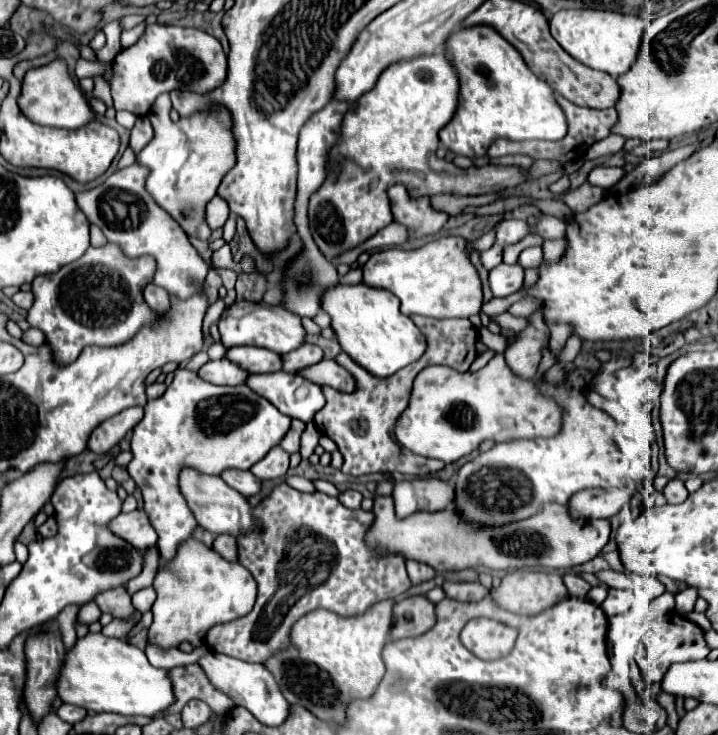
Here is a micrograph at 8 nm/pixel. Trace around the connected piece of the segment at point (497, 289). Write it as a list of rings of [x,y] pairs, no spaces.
[[[500,263],[490,271],[490,289],[494,297],[508,297],[522,287],[524,269],[520,265]]]

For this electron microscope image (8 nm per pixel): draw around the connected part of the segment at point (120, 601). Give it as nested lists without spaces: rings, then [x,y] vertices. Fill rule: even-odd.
[[[126,585],[108,589],[104,593],[98,593],[96,603],[100,603],[102,613],[110,613],[112,617],[130,617],[134,613],[134,607],[130,603],[130,593],[126,591]]]

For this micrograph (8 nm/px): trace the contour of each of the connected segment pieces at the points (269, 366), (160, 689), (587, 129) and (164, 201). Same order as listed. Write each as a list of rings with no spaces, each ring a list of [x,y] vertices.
[[[232,347],[226,349],[224,359],[240,365],[248,373],[274,373],[280,371],[280,355],[262,347]]]
[[[88,633],[86,637],[78,639],[72,649],[66,651],[64,663],[60,667],[60,677],[56,681],[56,693],[62,703],[84,707],[86,711],[94,713],[120,713],[120,715],[144,715],[154,719],[160,711],[174,703],[174,693],[166,669],[156,669],[148,663],[144,651],[130,645],[124,639],[110,639],[102,633]]]
[[[556,95],[554,99],[562,107],[562,111],[566,115],[566,121],[568,121],[568,133],[566,133],[564,139],[560,139],[560,141],[522,141],[522,143],[508,141],[508,139],[498,139],[490,145],[488,155],[516,155],[516,153],[520,153],[520,155],[532,157],[534,161],[536,159],[556,161],[560,165],[560,169],[564,169],[564,165],[568,161],[584,157],[584,149],[588,149],[592,143],[610,135],[612,123],[616,123],[616,109],[614,107],[610,107],[610,109],[586,109],[586,107],[572,105],[570,101],[564,101],[564,97],[560,97],[560,95]]]
[[[166,93],[156,99],[148,119],[154,127],[154,139],[138,155],[138,163],[150,167],[146,189],[188,235],[206,241],[212,231],[204,221],[204,207],[216,195],[224,175],[236,165],[236,137],[230,111],[214,105],[210,113],[200,111],[174,123],[170,119],[170,95]]]

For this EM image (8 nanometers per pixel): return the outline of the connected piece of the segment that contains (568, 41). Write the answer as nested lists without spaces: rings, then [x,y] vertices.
[[[564,9],[552,15],[550,31],[560,47],[570,53],[580,63],[606,71],[612,77],[628,71],[636,61],[640,51],[640,41],[648,21],[638,15],[624,15],[614,11],[596,11],[596,9]]]

